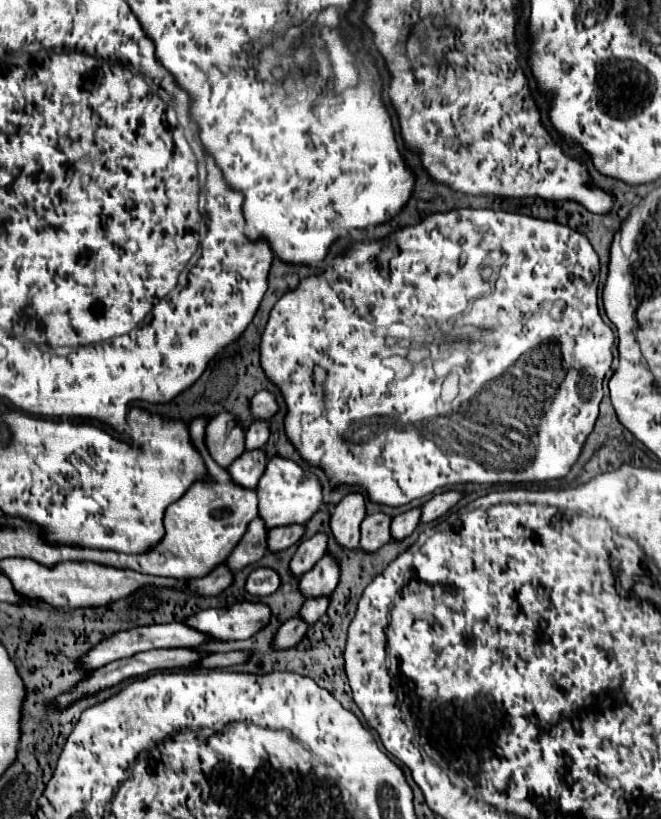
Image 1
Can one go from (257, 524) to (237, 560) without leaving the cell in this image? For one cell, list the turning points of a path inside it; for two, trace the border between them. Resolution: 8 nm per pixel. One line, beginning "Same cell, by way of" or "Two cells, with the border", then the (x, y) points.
Same cell, by way of (249, 539)

